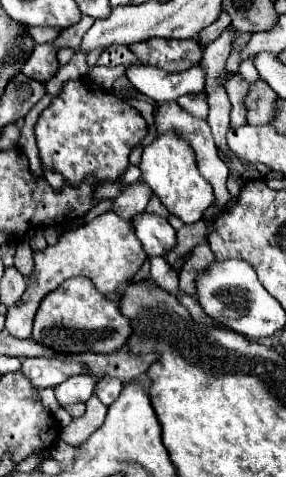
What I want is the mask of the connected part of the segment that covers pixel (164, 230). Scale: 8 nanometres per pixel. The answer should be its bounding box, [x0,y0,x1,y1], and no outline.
[135,214,177,256]

